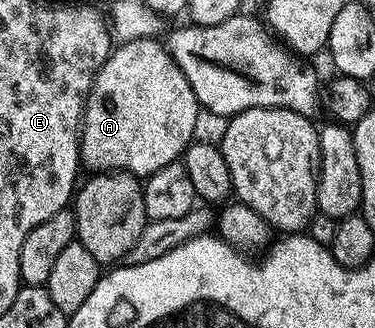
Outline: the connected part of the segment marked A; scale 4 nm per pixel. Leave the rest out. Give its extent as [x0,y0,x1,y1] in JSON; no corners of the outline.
[80,39,202,179]

